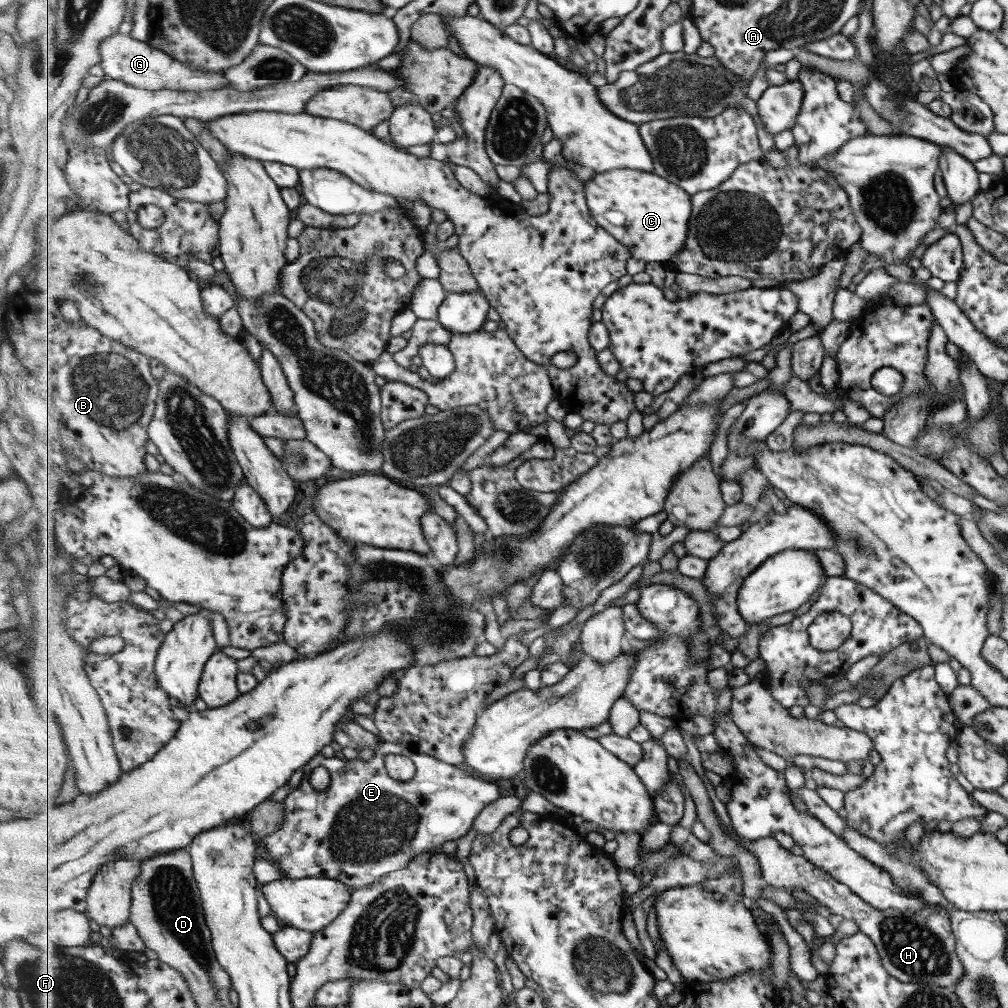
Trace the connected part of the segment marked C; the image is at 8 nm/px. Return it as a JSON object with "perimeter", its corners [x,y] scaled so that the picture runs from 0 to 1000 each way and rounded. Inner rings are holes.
{"perimeter":[[[610,168],[590,172],[580,185],[583,192],[583,204],[592,220],[600,225],[614,240],[619,241],[627,249],[627,254],[640,260],[658,261],[668,258],[678,250],[684,234],[684,224],[688,215],[687,192],[682,191],[676,185],[664,181],[649,171],[628,168]]]}

